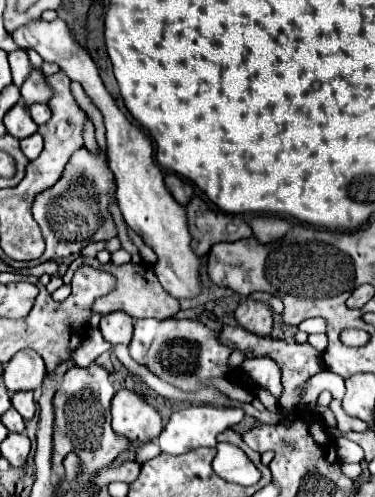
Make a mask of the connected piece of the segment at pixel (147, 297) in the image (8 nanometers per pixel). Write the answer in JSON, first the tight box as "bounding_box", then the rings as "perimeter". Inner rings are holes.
{"bounding_box":[63,257,179,319],"perimeter":[[[77,257],[77,259],[69,265],[67,273],[63,275],[63,283],[65,283],[65,285],[71,283],[73,273],[75,273],[81,265],[91,265],[91,267],[95,267],[95,269],[107,271],[107,273],[115,275],[115,279],[117,279],[117,285],[115,285],[113,293],[109,293],[109,295],[105,295],[105,297],[99,297],[99,299],[93,303],[93,311],[95,311],[95,313],[105,315],[105,313],[113,313],[113,311],[125,311],[125,313],[131,315],[133,319],[141,319],[141,317],[169,319],[171,315],[175,315],[175,313],[179,311],[179,301],[177,301],[175,297],[171,297],[169,293],[163,291],[161,283],[157,281],[157,277],[155,277],[155,273],[153,273],[153,267],[143,269],[141,265],[133,265],[133,263],[125,263],[125,265],[119,265],[119,267],[117,267],[117,265],[113,265],[111,261],[108,262],[107,265],[101,265],[95,257]],[[147,271],[149,271],[149,279],[147,279]]]}

